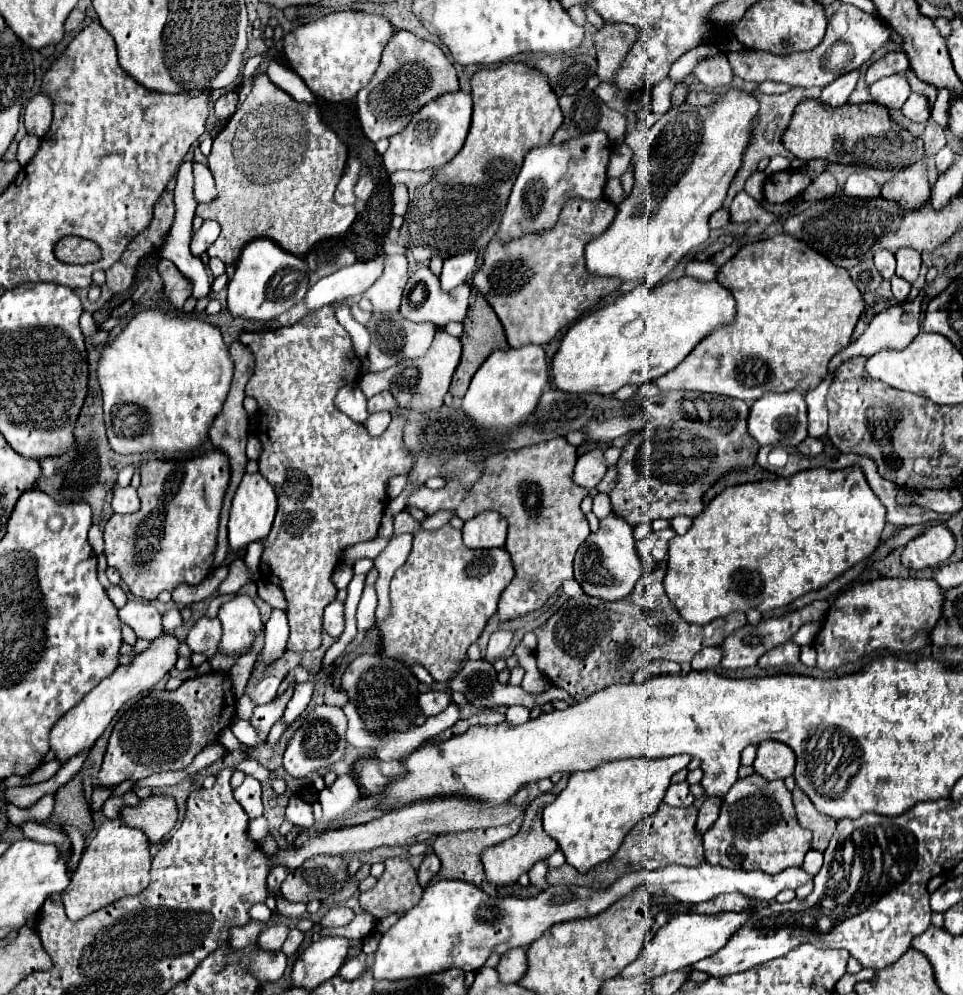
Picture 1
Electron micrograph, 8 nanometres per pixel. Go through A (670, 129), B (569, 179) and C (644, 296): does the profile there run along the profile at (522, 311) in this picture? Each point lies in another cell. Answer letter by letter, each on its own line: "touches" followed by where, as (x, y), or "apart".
A: touches (589, 242)
B: touches (555, 223)
C: touches (582, 316)

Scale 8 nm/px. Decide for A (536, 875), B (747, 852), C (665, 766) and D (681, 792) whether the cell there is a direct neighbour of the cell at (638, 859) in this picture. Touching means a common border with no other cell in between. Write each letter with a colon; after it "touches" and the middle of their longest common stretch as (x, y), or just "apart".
A: touches (547, 879)
B: touches (703, 849)
C: touches (617, 849)
D: touches (678, 806)

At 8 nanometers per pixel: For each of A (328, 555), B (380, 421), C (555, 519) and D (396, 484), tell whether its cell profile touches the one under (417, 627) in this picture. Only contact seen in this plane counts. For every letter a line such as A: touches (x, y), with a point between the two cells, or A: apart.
A: apart
B: apart
C: touches (511, 579)
D: apart

